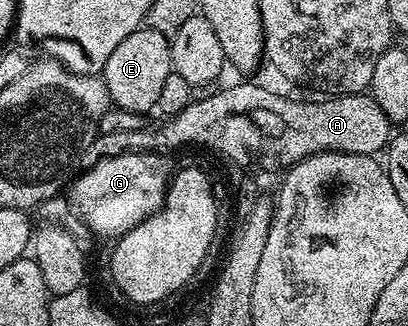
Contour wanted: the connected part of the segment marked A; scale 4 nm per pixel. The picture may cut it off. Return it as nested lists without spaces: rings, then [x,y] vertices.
[[[230,85],[219,88],[216,95],[208,99],[191,101],[184,111],[173,114],[159,129],[143,127],[136,131],[99,132],[78,153],[76,165],[85,171],[96,167],[104,159],[116,159],[125,153],[148,153],[151,151],[170,151],[181,145],[207,145],[226,157],[231,157],[238,165],[255,165],[258,169],[279,169],[285,171],[297,161],[310,157],[313,153],[359,153],[365,157],[378,155],[385,150],[392,136],[392,122],[380,109],[369,92],[343,93],[327,96],[327,101],[293,101],[290,97],[281,97],[262,85]]]

